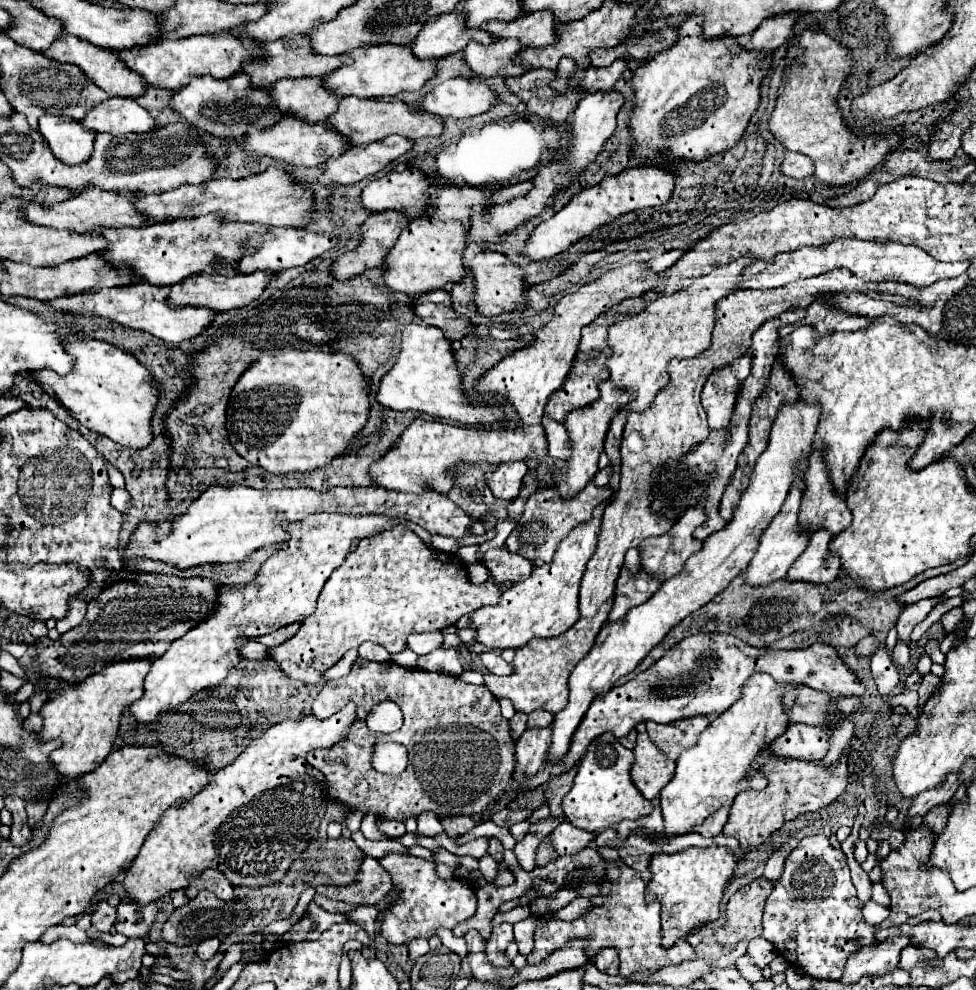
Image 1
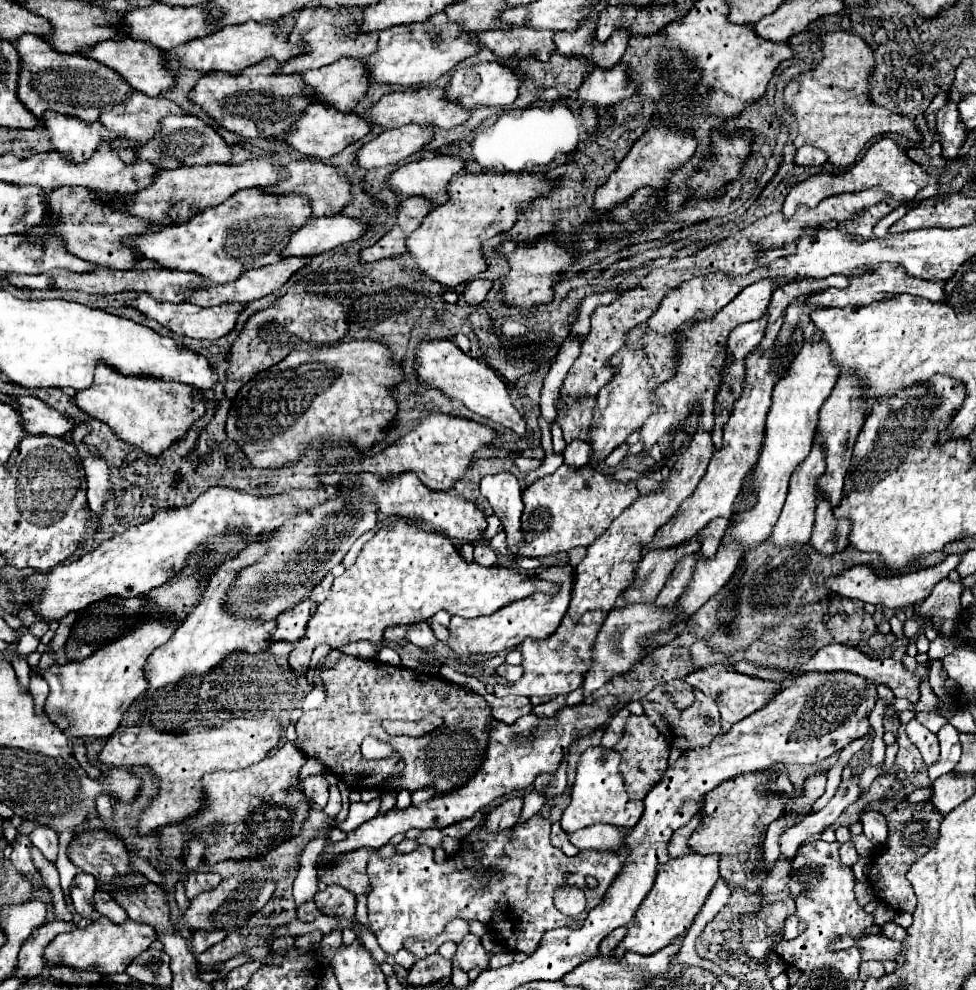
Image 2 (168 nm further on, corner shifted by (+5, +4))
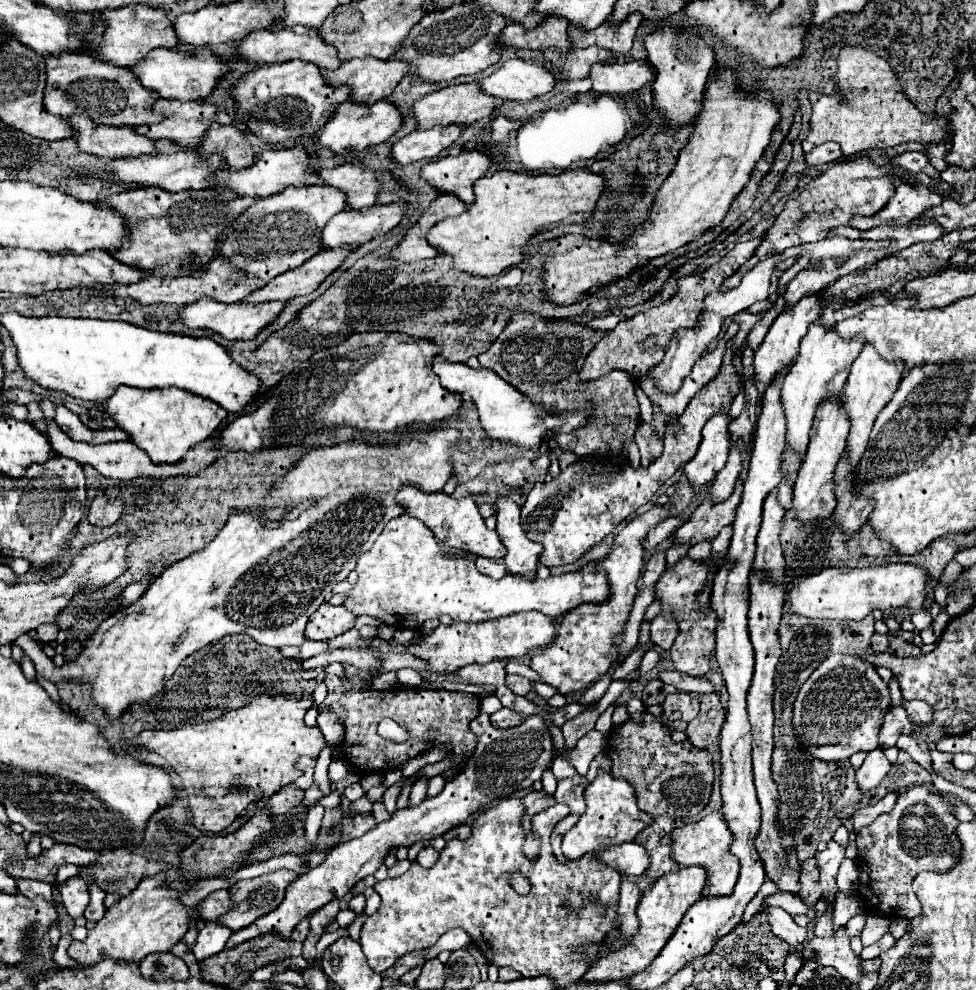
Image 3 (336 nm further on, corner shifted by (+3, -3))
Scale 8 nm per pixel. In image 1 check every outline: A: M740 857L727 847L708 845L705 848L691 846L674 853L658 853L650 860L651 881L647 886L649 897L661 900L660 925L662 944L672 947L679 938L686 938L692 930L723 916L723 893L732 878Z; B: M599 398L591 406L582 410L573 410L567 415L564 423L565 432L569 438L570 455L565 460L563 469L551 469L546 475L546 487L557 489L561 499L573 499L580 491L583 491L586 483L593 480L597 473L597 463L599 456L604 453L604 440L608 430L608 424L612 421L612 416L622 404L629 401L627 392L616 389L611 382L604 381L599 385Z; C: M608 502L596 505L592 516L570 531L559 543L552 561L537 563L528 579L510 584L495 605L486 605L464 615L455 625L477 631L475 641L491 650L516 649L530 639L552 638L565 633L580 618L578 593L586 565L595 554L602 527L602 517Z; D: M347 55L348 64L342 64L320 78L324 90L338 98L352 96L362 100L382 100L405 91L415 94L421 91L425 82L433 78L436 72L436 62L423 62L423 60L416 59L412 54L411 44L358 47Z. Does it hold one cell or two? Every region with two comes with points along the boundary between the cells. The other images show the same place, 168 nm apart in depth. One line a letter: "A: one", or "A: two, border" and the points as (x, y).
A: one
B: one
C: one
D: one

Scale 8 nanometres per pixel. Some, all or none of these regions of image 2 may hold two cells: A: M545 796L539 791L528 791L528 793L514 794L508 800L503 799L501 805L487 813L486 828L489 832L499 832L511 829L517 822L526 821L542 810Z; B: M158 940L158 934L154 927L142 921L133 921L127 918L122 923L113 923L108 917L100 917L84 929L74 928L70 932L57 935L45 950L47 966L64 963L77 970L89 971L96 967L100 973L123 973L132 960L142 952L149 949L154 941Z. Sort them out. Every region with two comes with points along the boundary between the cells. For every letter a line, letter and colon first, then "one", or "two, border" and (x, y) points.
A: two, border (522, 794), (523, 802), (519, 821)
B: one

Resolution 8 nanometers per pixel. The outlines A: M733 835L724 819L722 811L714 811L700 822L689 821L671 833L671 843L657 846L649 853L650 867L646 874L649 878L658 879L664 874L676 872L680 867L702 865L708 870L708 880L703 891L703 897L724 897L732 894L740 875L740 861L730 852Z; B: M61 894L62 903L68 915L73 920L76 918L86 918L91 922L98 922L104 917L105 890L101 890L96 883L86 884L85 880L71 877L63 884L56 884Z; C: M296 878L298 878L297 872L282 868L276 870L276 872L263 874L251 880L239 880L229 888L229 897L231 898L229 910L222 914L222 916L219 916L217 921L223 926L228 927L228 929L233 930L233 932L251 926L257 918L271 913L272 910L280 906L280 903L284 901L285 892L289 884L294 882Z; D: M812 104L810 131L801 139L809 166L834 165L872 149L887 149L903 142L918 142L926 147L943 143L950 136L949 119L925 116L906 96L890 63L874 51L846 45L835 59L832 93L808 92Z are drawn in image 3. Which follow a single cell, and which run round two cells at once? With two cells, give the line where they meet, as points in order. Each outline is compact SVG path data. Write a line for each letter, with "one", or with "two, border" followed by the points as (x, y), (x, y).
A: two, border (671, 843), (670, 854), (681, 866)
B: two, border (89, 886), (89, 902), (85, 906), (83, 916)
C: one
D: two, border (805, 153), (824, 141), (831, 140), (840, 147), (841, 153), (845, 158)

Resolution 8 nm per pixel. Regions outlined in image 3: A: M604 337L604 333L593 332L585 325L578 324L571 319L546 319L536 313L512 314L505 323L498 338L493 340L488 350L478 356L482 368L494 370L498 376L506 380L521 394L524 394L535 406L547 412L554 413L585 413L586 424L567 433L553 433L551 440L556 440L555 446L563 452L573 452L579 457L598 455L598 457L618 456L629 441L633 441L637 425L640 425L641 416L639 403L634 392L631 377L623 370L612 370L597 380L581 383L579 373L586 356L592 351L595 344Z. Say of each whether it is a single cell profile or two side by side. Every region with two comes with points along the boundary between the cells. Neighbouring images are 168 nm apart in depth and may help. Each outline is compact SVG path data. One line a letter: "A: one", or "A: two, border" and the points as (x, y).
A: one

